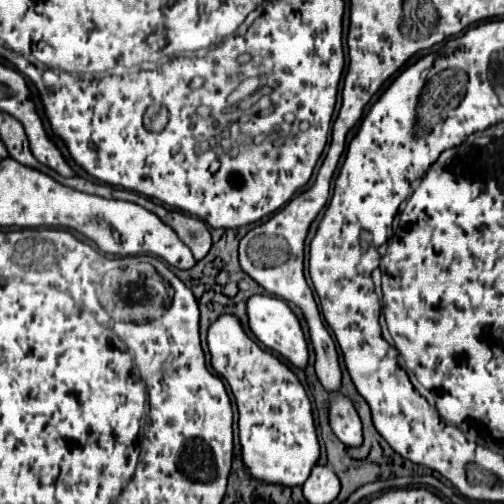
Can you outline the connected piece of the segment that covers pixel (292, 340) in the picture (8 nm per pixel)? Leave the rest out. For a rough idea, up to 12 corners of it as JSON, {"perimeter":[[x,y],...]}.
{"perimeter":[[276,296],[248,300],[250,330],[296,368],[308,364],[298,316]]}

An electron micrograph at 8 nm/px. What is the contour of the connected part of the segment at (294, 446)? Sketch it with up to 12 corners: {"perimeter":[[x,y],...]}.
{"perimeter":[[222,314],[212,368],[250,478],[302,486],[320,460],[296,374]]}

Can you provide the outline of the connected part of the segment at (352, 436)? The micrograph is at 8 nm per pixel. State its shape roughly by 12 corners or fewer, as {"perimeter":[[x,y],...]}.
{"perimeter":[[330,396],[330,426],[346,446],[362,444],[352,402]]}

